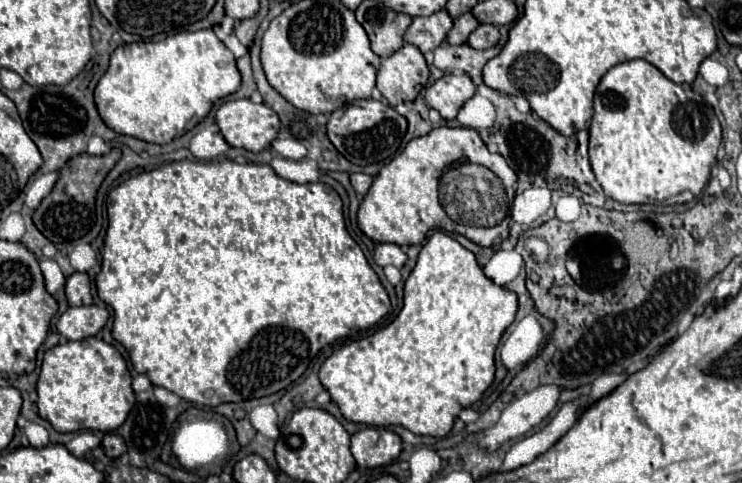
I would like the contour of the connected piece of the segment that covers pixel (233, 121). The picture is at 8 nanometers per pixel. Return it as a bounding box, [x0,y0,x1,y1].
[216,99,280,153]

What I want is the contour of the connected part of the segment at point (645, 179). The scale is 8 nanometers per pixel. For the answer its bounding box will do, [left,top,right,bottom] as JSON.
[589,59,720,205]

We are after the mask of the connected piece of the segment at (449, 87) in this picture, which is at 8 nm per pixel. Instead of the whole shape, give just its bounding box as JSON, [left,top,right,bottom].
[424,73,476,119]

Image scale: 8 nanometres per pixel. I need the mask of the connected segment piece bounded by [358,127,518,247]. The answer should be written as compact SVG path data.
M436 127L428 135L412 139L406 149L394 157L388 165L380 169L376 175L372 187L368 189L364 201L358 209L358 225L360 229L378 243L396 243L396 245L418 245L426 239L428 231L434 227L442 227L448 233L460 233L466 239L482 245L492 247L500 245L504 239L508 239L509 214L496 226L485 229L466 229L466 225L454 225L446 213L442 213L442 207L438 205L438 177L442 175L442 169L448 169L458 161L474 161L480 165L486 165L488 169L494 169L502 183L506 185L506 193L510 198L510 207L516 192L518 175L506 159L500 153L490 153L480 139L478 131L468 127Z

